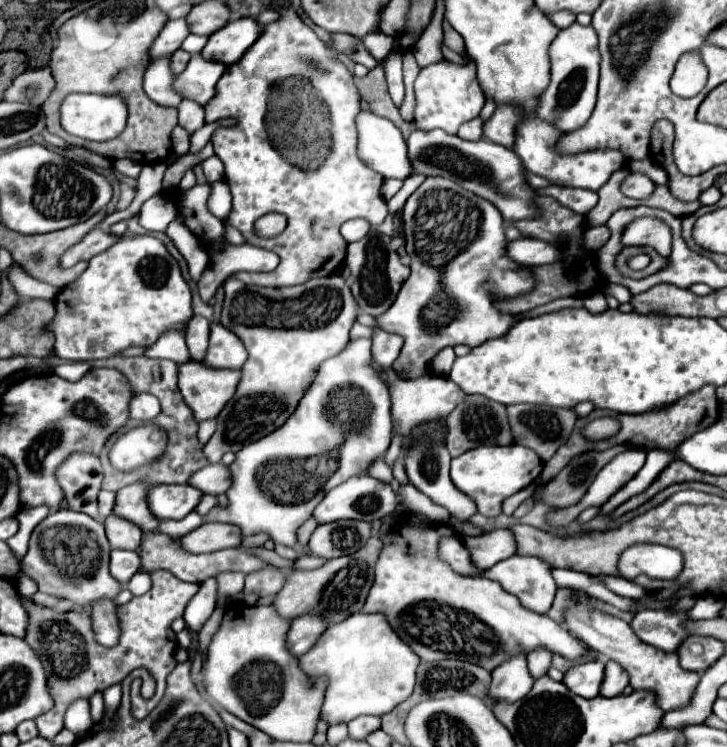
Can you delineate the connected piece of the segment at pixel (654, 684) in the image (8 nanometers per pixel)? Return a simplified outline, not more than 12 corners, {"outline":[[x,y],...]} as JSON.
{"outline":[[570,590],[566,628],[620,664],[656,706],[686,706],[700,674]]}

